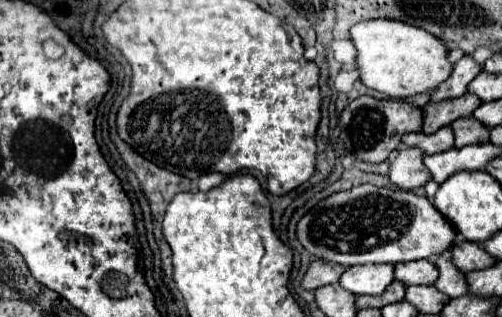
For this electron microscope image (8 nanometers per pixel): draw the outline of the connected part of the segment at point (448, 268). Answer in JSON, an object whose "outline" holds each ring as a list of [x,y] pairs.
{"outline":[[[441,255],[435,265],[437,265],[437,269],[439,269],[439,279],[435,281],[435,287],[437,287],[441,293],[449,295],[451,299],[453,299],[453,297],[461,297],[461,295],[467,293],[465,273],[459,271],[459,269],[451,263],[451,259],[447,259],[447,255]]]}

